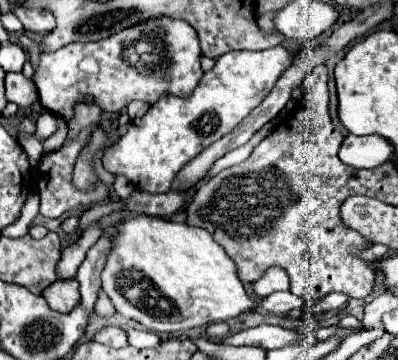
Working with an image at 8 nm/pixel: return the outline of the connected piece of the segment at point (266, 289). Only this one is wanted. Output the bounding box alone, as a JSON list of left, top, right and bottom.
[252,267,290,299]

